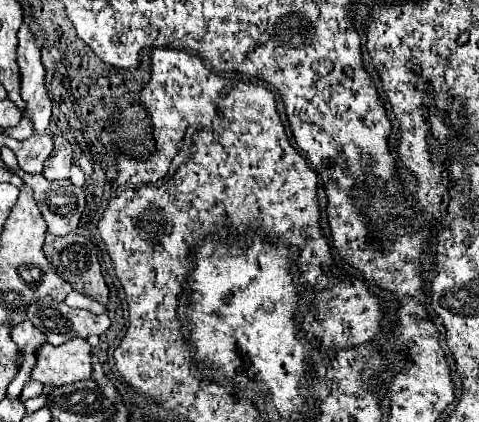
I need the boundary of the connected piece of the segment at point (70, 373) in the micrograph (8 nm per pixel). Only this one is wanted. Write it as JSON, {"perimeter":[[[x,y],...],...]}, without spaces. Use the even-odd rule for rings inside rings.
{"perimeter":[[[72,339],[58,347],[50,343],[40,345],[36,351],[36,363],[30,371],[30,381],[58,387],[84,381],[90,375],[90,345],[84,339]]]}

